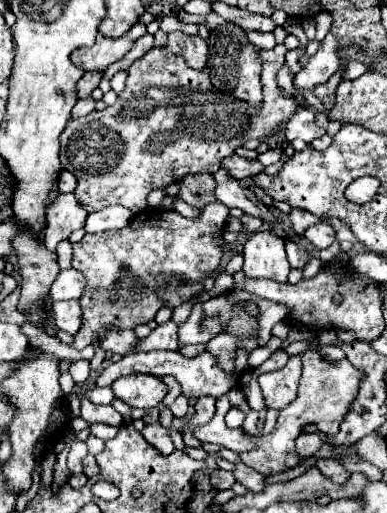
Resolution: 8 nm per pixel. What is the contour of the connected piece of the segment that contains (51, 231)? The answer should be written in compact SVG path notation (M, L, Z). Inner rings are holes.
M59 194L57 200L47 208L47 228L45 228L45 248L55 252L57 244L67 240L69 234L85 226L87 212L75 202L73 194Z

